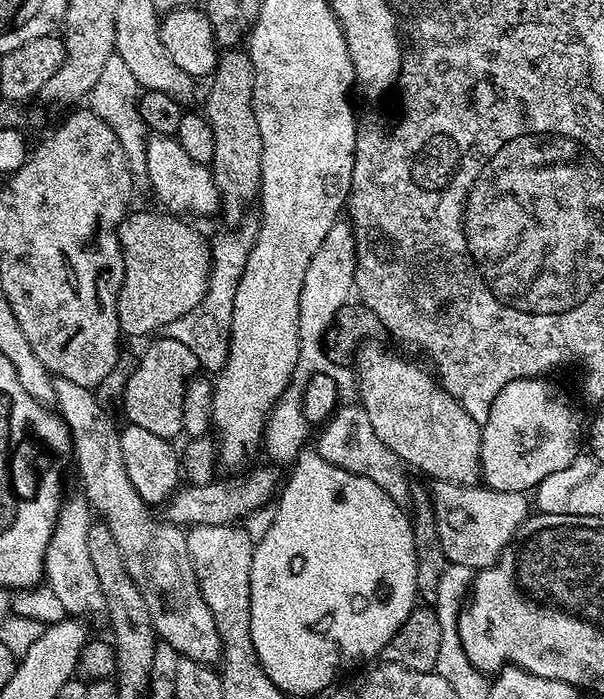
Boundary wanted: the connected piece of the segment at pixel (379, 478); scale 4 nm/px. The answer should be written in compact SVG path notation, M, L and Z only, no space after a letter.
M359 404L345 406L339 407L335 416L319 431L321 434L316 451L324 461L354 473L355 476L370 478L370 482L378 482L378 486L382 486L382 490L386 490L386 494L390 494L390 498L394 498L396 504L411 505L414 492L412 496L412 488L408 485L410 472L405 467L401 455L378 438L363 407Z

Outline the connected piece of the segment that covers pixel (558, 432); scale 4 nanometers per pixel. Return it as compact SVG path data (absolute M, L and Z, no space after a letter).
M548 378L515 380L494 398L490 414L480 430L480 471L487 487L499 492L531 493L554 470L566 470L576 459L580 448L580 420L576 412L560 397Z

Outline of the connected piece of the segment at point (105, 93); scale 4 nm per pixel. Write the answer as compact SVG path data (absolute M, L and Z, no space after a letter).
M115 54L106 62L106 67L102 70L98 82L94 82L90 93L91 112L98 118L102 118L102 122L106 122L106 126L110 126L110 130L114 130L114 134L118 134L118 142L122 146L122 154L126 154L128 169L136 178L144 178L148 174L146 146L150 129L142 122L141 95L142 89L138 78L134 78L134 74L130 74L126 62L122 62L122 58Z

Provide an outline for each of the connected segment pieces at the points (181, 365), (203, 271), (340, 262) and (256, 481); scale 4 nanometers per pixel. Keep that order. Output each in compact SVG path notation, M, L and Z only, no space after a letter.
M163 334L152 342L124 384L124 412L128 415L128 424L142 426L142 430L150 430L150 434L172 442L176 435L184 432L184 395L188 381L197 375L198 355L185 343Z
M129 211L118 229L120 249L124 255L124 281L120 287L120 295L116 298L116 305L120 330L125 337L151 337L159 333L168 323L190 314L202 302L207 292L208 276L212 270L212 249L209 241L206 238L204 241L203 234L198 229L191 228L187 219L160 212Z
M341 218L334 226L330 226L330 234L326 234L326 238L322 238L322 246L318 246L318 250L306 270L306 278L300 295L300 342L305 353L314 351L316 343L320 344L328 336L339 308L343 304L347 304L353 295L355 282L356 239L352 233L351 223L347 219Z
M272 466L267 467L254 469L245 480L224 481L223 478L220 478L211 484L193 484L181 487L167 501L167 519L177 526L195 526L197 524L235 525L237 522L247 521L251 512L269 507L277 495L277 469Z

